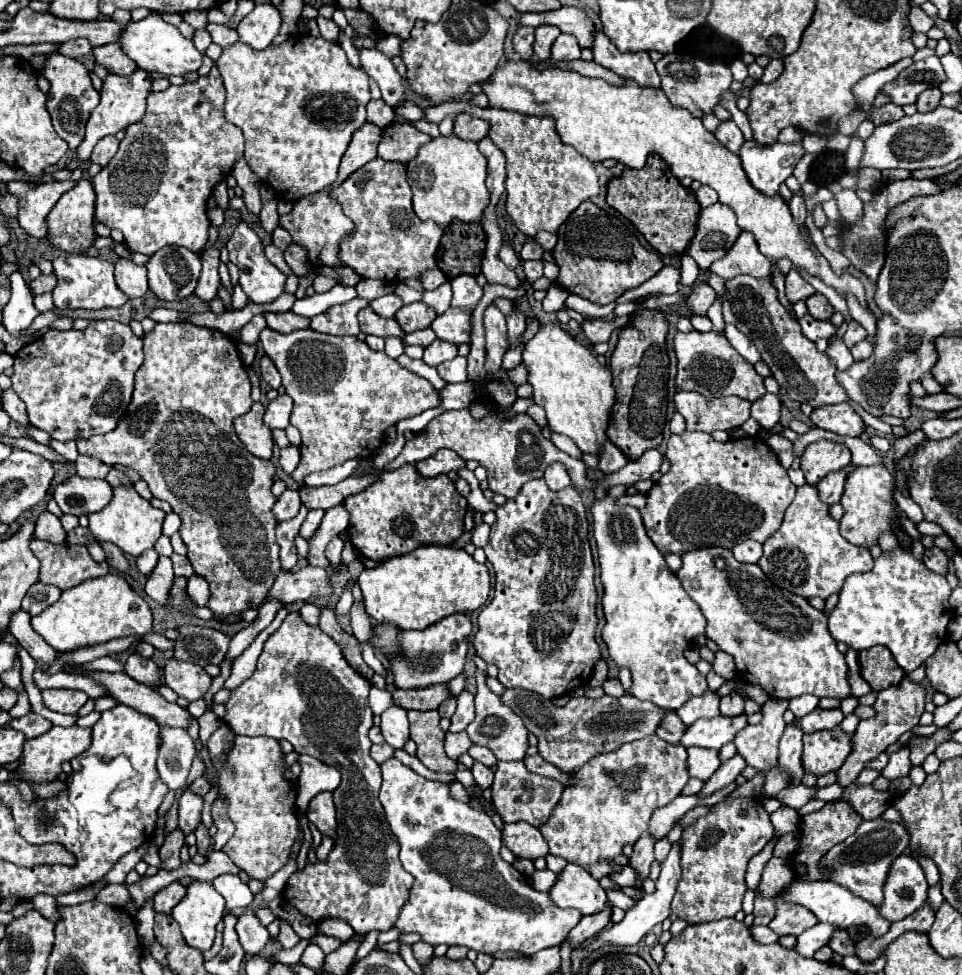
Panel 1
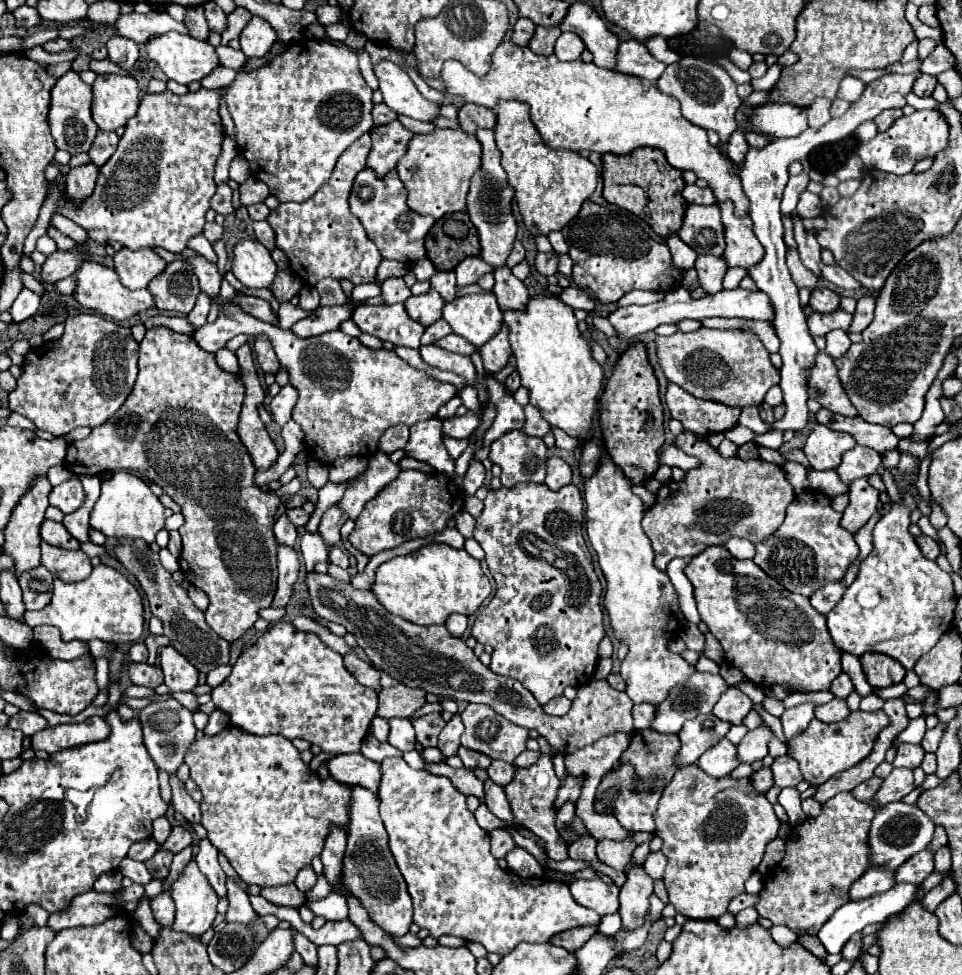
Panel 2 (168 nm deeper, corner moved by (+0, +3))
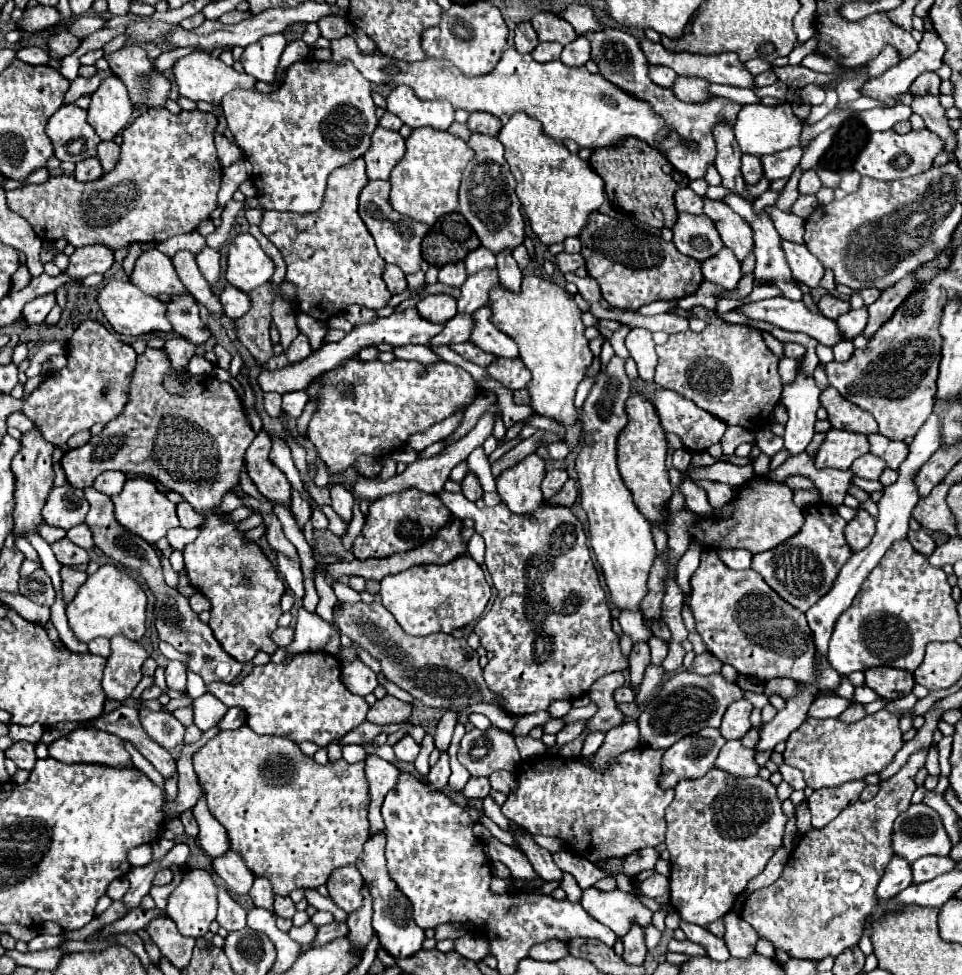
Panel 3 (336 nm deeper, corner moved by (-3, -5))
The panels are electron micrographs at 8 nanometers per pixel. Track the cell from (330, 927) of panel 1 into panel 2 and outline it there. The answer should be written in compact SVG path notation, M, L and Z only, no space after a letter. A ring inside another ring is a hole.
M330 893L328 897L318 899L318 901L310 901L308 907L310 907L310 911L316 917L322 917L326 921L342 921L342 919L348 919L346 899L342 899L336 893Z

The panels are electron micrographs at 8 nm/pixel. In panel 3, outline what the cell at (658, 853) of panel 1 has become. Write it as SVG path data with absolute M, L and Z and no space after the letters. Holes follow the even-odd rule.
M653 875L653 877L649 877L649 879L645 879L645 881L641 881L639 883L639 889L641 889L641 893L645 895L645 897L659 897L659 895L665 895L665 893L669 893L669 879L665 877L665 875Z

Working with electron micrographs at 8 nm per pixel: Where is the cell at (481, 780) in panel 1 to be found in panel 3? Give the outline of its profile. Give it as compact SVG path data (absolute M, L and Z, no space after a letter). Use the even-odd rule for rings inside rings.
M513 831L513 837L517 837L519 845L523 847L529 863L533 865L535 873L543 879L543 881L561 881L563 879L563 871L553 863L551 859L551 853L543 847L539 847L531 835L523 835L523 833L517 833Z

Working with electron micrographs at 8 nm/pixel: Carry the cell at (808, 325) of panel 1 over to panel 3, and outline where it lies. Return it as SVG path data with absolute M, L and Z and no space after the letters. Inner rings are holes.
M863 305L861 309L853 309L845 315L841 315L841 319L837 319L837 325L851 339L851 337L857 337L857 335L863 333L863 329L867 325L867 319L869 319L869 313L867 313L867 307Z

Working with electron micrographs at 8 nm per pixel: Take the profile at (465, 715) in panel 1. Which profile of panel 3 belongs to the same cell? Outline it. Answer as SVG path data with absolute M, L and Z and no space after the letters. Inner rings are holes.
M447 751L441 753L439 761L435 767L431 767L429 775L427 775L427 787L431 791L443 791L443 787L447 785L447 779L451 775L451 769L449 769L449 755Z

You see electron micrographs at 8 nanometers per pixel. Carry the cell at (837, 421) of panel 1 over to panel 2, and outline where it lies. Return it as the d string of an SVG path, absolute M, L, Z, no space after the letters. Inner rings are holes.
M820 409L816 413L816 421L826 425L828 429L844 431L844 433L852 435L858 445L870 447L878 453L882 453L886 449L896 449L896 445L898 445L898 437L890 431L890 427L868 423L862 417L842 417L838 413Z

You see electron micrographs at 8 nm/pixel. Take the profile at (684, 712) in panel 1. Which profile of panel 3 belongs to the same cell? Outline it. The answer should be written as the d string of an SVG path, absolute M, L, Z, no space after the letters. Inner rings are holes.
M679 671L671 675L657 695L643 707L637 723L641 729L641 743L653 749L667 749L679 739L701 731L703 727L719 727L723 713L733 701L743 699L743 691L737 683L727 681L721 673L697 675L691 671Z

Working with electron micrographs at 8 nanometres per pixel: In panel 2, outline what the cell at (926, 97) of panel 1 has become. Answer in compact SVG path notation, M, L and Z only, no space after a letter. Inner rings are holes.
M920 75L920 79L916 79L916 85L914 85L914 93L918 95L918 97L930 97L932 95L932 91L934 91L934 87L936 87L936 77L932 77L932 75Z

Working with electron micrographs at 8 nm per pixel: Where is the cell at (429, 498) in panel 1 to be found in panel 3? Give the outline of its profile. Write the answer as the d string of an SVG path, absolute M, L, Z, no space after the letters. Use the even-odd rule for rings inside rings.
M403 491L401 495L385 495L371 503L369 513L365 517L365 525L359 537L353 541L353 555L357 559L383 559L401 551L411 551L419 547L429 535L435 535L449 521L447 507L429 493L421 491Z

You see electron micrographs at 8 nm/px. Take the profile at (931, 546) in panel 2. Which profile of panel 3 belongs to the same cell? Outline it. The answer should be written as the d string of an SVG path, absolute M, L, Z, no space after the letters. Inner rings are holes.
M919 529L919 531L909 531L907 533L907 541L919 551L919 553L923 553L923 555L931 555L933 553L933 549L935 549L935 541L931 539L931 535L927 533L927 531L923 531L923 529Z

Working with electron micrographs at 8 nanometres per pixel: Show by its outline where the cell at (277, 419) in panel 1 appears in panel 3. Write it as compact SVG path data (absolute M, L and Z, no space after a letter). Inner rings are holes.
M291 391L291 393L285 393L283 395L283 411L289 417L299 419L299 415L301 415L303 407L307 405L307 401L309 401L307 391Z

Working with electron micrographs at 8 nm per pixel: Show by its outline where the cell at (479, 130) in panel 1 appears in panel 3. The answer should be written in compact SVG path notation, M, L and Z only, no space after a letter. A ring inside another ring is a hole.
M481 111L471 113L467 125L469 125L471 131L483 133L483 135L493 135L493 137L495 137L495 135L499 133L499 129L503 127L497 117L493 117L493 115L489 115L489 113L481 113Z

